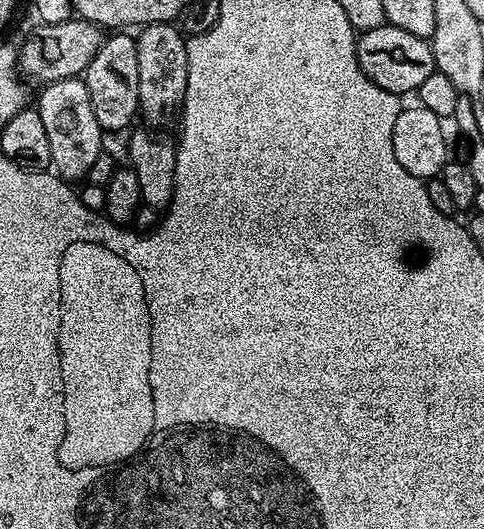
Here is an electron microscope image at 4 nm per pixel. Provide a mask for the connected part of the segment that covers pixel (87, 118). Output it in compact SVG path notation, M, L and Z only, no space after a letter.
M81 78L61 79L45 84L41 91L42 96L36 103L36 110L40 113L40 121L44 121L44 129L48 133L48 149L53 170L67 181L85 180L98 155L104 151L104 132L96 121L96 115L92 113L86 84Z

